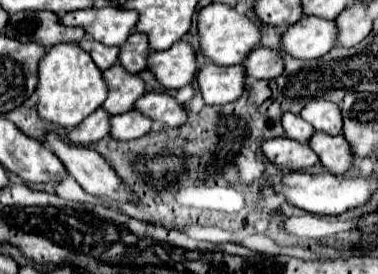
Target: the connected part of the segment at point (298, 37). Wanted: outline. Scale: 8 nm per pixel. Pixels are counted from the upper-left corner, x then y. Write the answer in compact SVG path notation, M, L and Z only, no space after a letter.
M302 17L296 25L292 25L282 35L282 47L292 57L298 57L298 59L316 59L316 57L328 53L332 47L336 47L336 33L338 33L336 21L324 21L322 17Z

